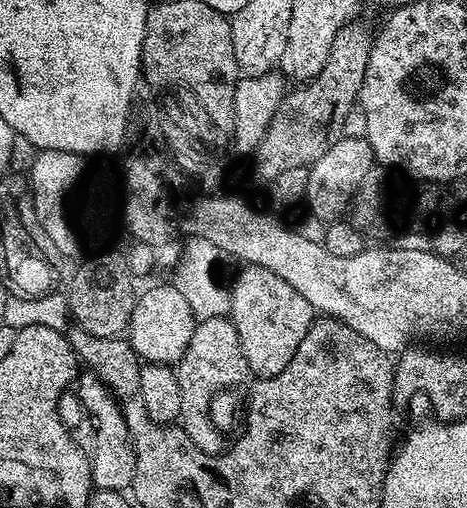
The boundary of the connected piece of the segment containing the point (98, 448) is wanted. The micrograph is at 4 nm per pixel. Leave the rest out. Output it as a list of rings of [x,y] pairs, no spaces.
[[[83,372],[77,378],[77,389],[78,397],[82,400],[87,415],[94,420],[94,425],[98,428],[98,442],[94,445],[94,453],[92,449],[90,466],[94,476],[94,488],[129,490],[134,484],[136,475],[136,451],[134,450],[134,440],[128,431],[128,423],[122,414],[122,408],[118,405],[110,388],[95,373]]]

